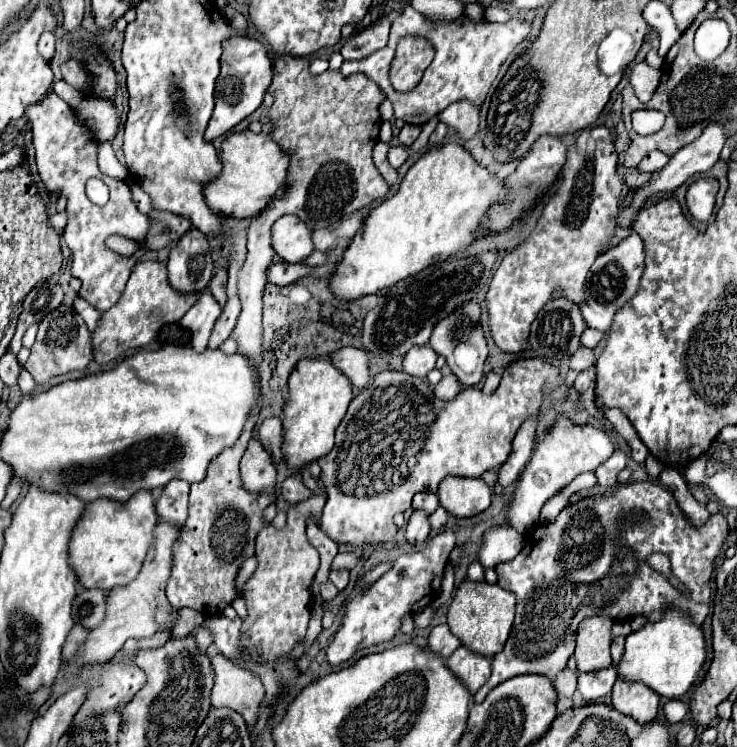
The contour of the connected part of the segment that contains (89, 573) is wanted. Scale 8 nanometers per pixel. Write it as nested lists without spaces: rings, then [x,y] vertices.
[[[147,490],[133,494],[127,502],[101,498],[87,504],[69,540],[69,566],[75,570],[83,588],[101,588],[109,592],[133,580],[141,570],[149,542],[153,542],[153,524],[157,524],[157,512],[153,496]]]

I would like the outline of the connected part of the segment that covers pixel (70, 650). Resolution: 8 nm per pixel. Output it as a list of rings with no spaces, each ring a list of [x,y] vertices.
[[[75,624],[75,626],[71,628],[71,632],[67,634],[67,640],[65,640],[63,648],[61,648],[63,660],[69,660],[69,658],[77,652],[79,644],[85,640],[85,634],[87,634],[87,628],[83,628],[81,624]]]

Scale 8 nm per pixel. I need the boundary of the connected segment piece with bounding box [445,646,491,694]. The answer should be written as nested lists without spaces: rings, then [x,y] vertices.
[[[463,646],[457,648],[445,664],[467,686],[471,694],[475,694],[491,674],[491,660],[485,656],[473,654]]]

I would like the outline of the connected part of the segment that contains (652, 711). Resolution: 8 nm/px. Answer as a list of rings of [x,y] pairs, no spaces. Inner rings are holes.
[[[617,680],[611,698],[617,712],[631,716],[639,724],[653,722],[659,710],[659,696],[645,684],[629,684]]]

